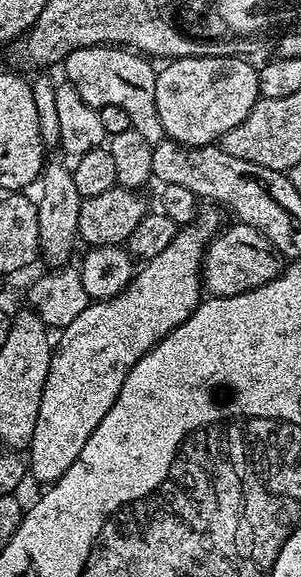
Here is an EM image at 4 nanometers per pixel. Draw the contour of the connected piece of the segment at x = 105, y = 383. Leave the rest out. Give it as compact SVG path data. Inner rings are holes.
M200 215L196 221L199 223L199 230L189 230L186 226L176 229L173 244L169 244L169 248L165 248L165 252L160 252L158 256L153 256L153 260L143 262L141 266L143 271L141 271L140 274L138 271L138 273L132 277L131 281L124 286L122 292L116 295L115 298L92 301L85 308L85 312L81 312L81 316L77 316L77 320L73 320L68 326L62 327L60 334L63 335L60 336L59 343L56 341L53 346L51 363L49 364L49 376L45 380L45 388L41 392L41 412L37 412L37 424L33 428L33 440L29 447L29 474L32 479L35 477L37 481L43 482L42 484L50 484L56 482L61 476L65 476L65 472L69 472L69 468L77 460L77 456L81 456L81 448L85 448L89 436L93 436L97 424L101 424L101 420L105 420L109 408L113 408L113 404L117 400L117 396L125 384L127 373L129 373L161 339L172 334L185 320L189 320L191 313L199 307L201 301L201 295L199 295L199 290L201 294L201 263L206 248L216 233L217 226L214 226L214 224L203 215Z

